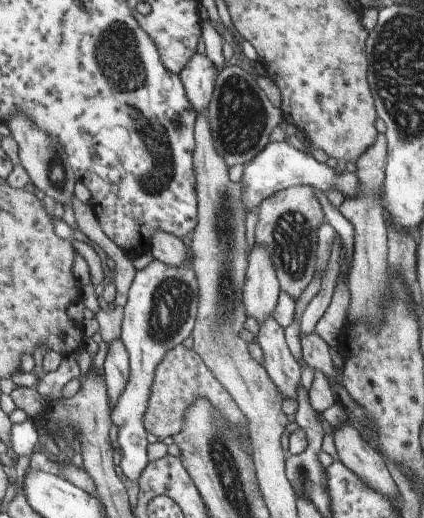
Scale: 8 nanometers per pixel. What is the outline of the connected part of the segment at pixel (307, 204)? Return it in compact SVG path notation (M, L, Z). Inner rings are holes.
M292 186L267 197L261 201L256 223L255 243L270 251L280 289L294 301L300 299L316 272L318 227L325 222L325 217L314 190L310 186Z

